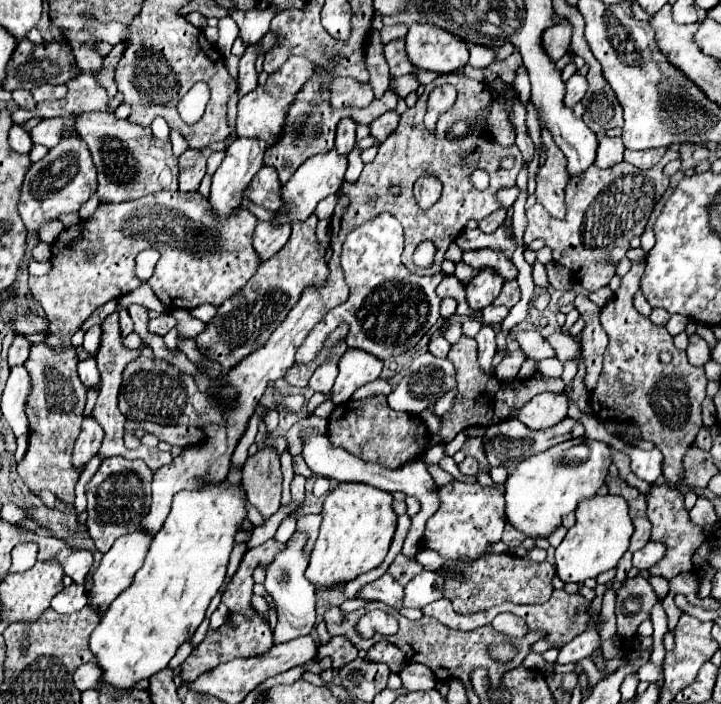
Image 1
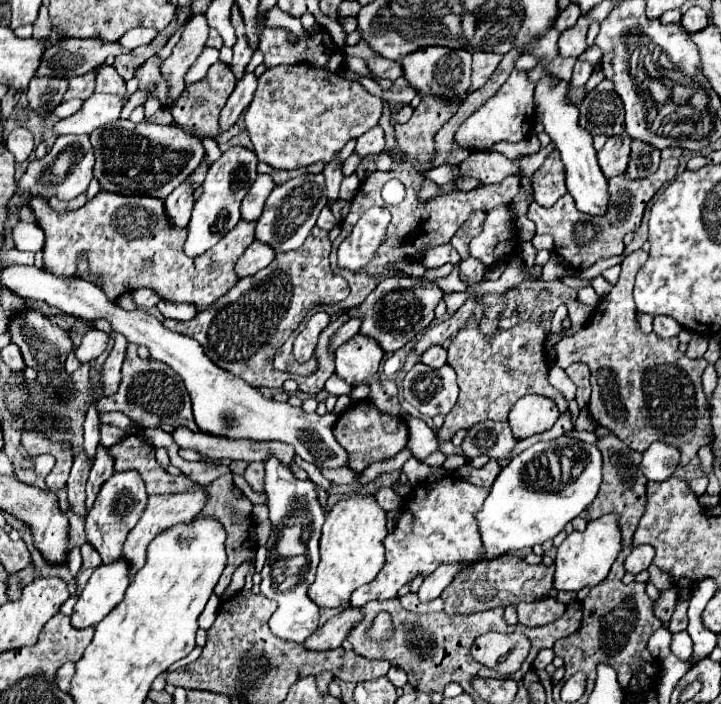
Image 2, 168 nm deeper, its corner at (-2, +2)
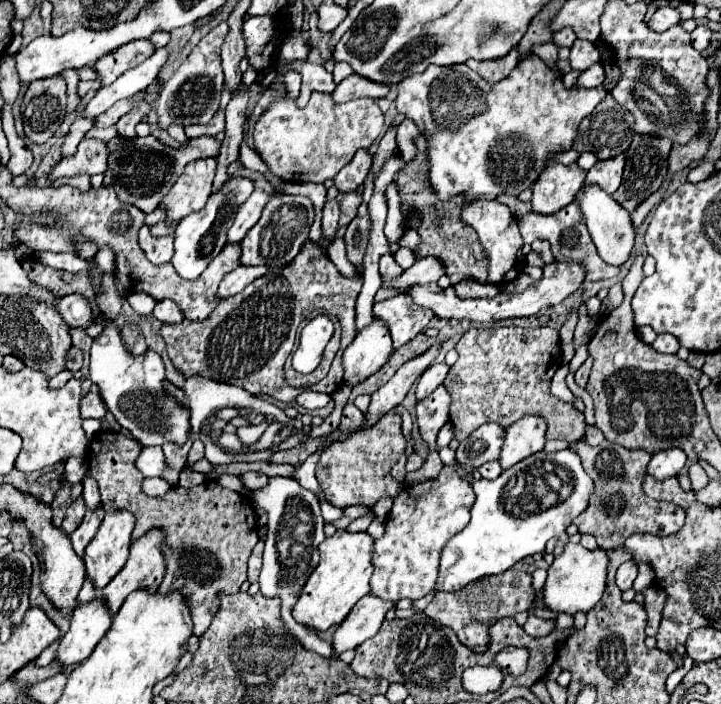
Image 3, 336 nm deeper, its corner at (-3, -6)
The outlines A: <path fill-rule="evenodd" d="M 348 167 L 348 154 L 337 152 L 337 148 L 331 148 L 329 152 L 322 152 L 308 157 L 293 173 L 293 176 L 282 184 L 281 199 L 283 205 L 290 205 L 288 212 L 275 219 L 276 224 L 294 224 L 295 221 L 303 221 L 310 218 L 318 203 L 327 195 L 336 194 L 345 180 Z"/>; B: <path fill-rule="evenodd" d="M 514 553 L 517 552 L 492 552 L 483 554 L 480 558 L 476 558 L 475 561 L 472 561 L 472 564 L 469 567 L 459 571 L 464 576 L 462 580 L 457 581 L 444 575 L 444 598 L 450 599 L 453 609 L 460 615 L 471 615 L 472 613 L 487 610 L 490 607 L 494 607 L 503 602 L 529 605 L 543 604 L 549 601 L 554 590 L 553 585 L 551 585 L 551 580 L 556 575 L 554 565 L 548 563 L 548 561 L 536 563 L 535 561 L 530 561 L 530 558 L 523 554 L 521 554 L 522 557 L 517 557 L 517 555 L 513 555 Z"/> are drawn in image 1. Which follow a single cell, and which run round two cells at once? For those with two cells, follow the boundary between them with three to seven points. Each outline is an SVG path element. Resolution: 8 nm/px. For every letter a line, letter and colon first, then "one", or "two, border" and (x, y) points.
A: one
B: one

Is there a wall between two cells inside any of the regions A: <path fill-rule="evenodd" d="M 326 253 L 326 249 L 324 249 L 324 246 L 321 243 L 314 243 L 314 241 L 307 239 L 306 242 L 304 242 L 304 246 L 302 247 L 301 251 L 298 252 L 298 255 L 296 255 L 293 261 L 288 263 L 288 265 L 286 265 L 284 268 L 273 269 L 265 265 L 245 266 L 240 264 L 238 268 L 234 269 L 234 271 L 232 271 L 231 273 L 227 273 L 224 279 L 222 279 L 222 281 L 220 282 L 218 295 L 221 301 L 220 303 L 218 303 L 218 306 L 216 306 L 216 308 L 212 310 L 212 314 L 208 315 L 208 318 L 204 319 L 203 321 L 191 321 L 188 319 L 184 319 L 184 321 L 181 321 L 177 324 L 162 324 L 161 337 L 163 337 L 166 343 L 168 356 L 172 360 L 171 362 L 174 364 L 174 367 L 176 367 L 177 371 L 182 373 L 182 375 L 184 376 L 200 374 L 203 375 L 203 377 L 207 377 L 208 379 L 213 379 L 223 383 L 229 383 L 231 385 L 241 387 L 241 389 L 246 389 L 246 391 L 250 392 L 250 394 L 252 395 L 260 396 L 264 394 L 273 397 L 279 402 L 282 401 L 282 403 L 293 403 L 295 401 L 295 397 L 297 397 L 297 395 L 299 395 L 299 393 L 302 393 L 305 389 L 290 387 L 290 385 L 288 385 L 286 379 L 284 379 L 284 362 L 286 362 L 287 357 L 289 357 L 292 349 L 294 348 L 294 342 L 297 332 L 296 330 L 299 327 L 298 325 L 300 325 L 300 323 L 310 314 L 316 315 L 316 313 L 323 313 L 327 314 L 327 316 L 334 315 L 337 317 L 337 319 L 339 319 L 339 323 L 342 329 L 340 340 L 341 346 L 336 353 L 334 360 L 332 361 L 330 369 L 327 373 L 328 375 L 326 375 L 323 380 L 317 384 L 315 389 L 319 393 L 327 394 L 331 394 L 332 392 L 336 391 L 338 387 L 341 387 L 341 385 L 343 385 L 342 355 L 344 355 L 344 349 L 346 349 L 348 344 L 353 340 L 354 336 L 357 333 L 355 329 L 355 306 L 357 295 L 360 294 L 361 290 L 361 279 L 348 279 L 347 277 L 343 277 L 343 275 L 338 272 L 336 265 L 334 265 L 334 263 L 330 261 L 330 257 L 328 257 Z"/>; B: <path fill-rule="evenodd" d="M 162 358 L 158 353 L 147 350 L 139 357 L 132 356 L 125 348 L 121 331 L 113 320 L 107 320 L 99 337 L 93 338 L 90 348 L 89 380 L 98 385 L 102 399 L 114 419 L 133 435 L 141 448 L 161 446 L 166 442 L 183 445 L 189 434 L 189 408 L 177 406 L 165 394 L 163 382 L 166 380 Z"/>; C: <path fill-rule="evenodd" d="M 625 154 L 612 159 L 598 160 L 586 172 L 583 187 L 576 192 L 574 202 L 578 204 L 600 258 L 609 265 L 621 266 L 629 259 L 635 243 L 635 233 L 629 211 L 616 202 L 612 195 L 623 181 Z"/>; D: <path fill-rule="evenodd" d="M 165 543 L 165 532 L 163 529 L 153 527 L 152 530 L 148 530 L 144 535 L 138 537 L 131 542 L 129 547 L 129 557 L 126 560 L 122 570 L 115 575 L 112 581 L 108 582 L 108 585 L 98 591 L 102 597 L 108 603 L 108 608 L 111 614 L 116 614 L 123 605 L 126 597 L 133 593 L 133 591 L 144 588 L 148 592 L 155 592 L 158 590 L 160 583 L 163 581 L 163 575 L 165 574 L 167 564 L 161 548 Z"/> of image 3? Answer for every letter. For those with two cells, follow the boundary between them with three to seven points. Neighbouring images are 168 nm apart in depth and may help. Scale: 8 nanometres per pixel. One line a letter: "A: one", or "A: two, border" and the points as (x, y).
A: two, border (269, 268), (236, 294), (231, 294), (221, 299)
B: one
C: two, border (584, 184), (597, 184), (611, 195)
D: one

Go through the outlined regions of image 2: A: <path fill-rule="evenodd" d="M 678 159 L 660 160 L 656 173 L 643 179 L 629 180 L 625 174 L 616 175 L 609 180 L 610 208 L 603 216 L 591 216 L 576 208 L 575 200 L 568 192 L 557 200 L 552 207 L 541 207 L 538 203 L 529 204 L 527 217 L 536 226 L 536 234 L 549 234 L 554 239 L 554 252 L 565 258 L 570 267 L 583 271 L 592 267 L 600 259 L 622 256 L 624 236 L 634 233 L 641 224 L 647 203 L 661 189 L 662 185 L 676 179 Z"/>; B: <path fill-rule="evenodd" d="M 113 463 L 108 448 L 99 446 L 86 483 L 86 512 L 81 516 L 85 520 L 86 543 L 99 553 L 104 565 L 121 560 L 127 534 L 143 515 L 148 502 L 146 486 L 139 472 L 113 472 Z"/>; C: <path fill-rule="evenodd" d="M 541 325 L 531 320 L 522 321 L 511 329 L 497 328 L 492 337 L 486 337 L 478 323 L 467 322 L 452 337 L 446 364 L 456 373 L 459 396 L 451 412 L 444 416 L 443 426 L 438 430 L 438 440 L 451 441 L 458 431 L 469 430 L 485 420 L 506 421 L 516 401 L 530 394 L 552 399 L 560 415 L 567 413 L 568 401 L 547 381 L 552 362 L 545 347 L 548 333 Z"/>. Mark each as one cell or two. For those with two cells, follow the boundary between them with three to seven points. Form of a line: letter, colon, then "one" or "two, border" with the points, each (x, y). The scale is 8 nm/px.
A: one
B: two, border (114, 472), (99, 488), (85, 519)
C: one

